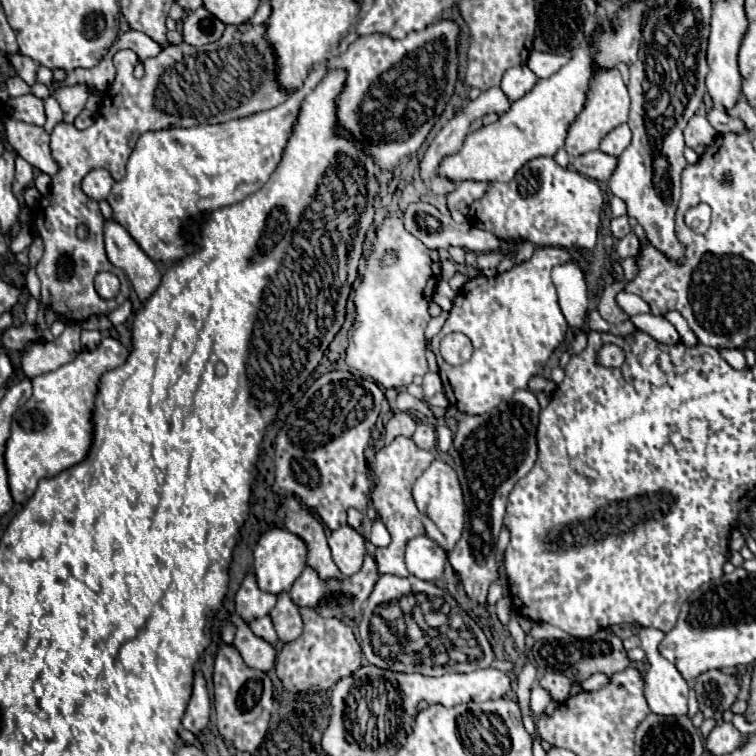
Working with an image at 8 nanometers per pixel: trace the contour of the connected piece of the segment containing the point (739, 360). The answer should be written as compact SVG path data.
M720 350L720 354L722 354L722 358L724 358L730 366L734 366L736 370L742 370L742 368L746 366L746 358L744 358L742 350Z

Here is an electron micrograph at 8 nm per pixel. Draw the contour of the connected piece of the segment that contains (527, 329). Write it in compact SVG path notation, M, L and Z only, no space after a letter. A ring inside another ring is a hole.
M544 246L538 248L528 262L516 264L512 270L494 278L476 276L460 288L444 328L432 338L432 352L438 358L446 398L460 412L486 414L502 400L510 398L514 390L528 388L532 376L544 372L548 358L558 344L564 342L568 332L550 274L554 266L570 260L564 248ZM450 332L466 334L474 346L472 358L460 366L450 366L440 356L440 338Z

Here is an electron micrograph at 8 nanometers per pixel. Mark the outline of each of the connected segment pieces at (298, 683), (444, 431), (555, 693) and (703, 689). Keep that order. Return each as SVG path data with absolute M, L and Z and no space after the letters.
M300 608L300 614L304 620L304 632L294 642L282 646L274 670L284 688L292 694L326 692L340 678L354 674L362 666L362 648L344 618L322 618L310 608Z
M438 426L436 432L438 432L438 450L446 454L452 446L452 432L448 426Z
M550 672L542 676L540 686L550 692L554 702L564 702L570 696L570 680L560 672Z
M708 670L696 678L694 692L704 718L718 718L726 712L738 696L736 676L728 676L720 670Z

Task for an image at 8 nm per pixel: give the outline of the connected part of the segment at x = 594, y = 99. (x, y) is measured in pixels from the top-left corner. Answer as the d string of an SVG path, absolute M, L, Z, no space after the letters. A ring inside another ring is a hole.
M596 68L594 74L592 74L592 80L590 80L586 104L584 104L582 112L576 116L576 120L568 128L564 150L570 156L580 156L584 152L598 150L600 140L612 128L616 128L616 126L620 126L620 124L624 124L628 120L628 112L630 112L630 94L626 90L626 84L622 80L622 76L620 76L620 70L618 68Z

